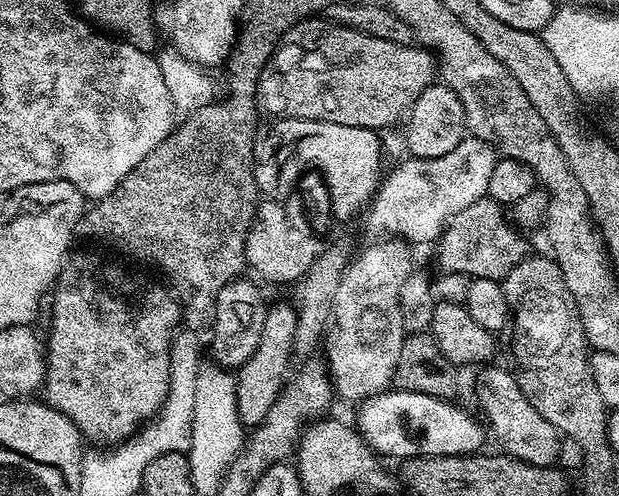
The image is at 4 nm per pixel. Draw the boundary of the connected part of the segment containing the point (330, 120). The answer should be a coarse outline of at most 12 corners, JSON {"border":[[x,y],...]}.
{"border":[[332,20],[282,44],[257,109],[381,132],[434,85],[416,44]]}

